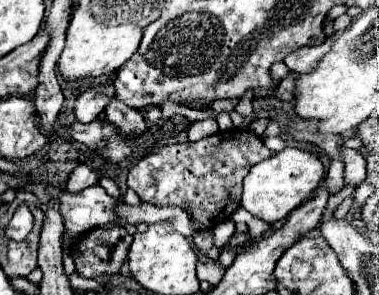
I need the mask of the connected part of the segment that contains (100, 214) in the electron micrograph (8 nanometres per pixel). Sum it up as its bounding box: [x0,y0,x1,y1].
[56,184,120,238]

